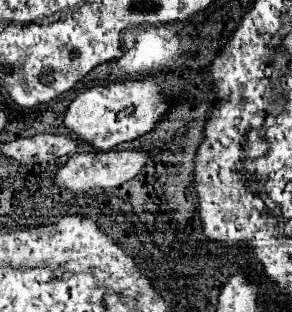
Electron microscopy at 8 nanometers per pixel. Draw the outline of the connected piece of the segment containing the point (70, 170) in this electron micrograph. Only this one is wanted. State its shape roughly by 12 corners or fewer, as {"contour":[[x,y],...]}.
{"contour":[[144,150],[76,152],[54,182],[70,192],[110,189],[148,162]]}

